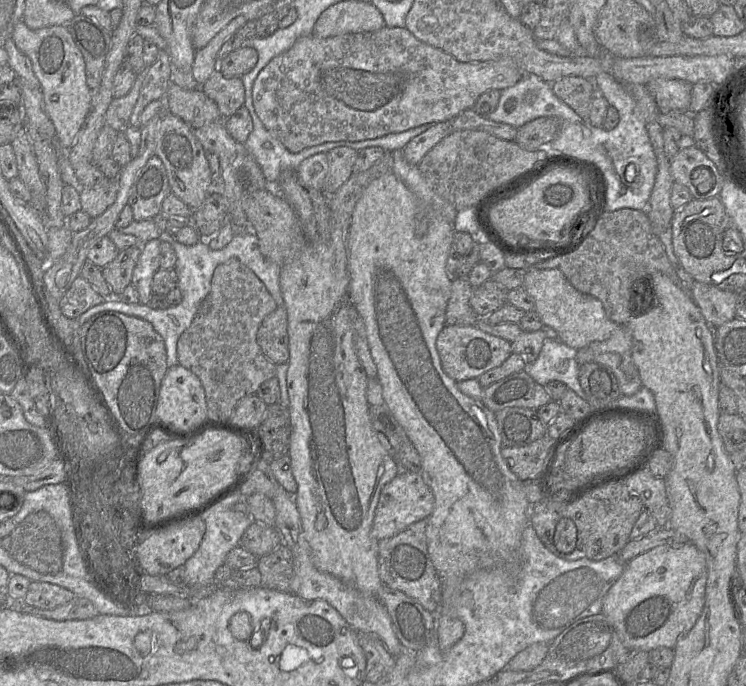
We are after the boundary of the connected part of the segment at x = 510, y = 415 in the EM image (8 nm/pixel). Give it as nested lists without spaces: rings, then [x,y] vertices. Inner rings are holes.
[[[509,407],[495,412],[502,445],[505,447],[527,446],[547,435],[545,425],[537,409]]]

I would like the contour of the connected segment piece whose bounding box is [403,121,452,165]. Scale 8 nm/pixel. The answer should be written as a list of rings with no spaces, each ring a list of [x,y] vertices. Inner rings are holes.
[[[450,121],[432,124],[429,129],[412,138],[403,148],[406,161],[418,165],[423,157],[451,131]]]

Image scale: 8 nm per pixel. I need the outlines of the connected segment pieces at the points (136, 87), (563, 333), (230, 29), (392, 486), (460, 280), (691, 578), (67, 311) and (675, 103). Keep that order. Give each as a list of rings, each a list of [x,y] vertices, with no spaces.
[[[146,70],[136,75],[135,82],[127,95],[113,98],[105,115],[105,125],[118,132],[123,132],[130,125],[130,116],[139,97],[145,77]]]
[[[528,268],[523,286],[532,297],[534,310],[539,314],[543,325],[553,328],[562,342],[571,348],[579,350],[592,342],[604,341],[618,327],[608,317],[600,300],[579,292],[559,269]]]
[[[244,16],[234,18],[206,46],[196,50],[191,73],[199,84],[203,85],[218,68],[218,53],[223,44],[246,22],[247,18]]]
[[[401,470],[381,490],[375,510],[371,535],[381,541],[405,530],[411,524],[427,519],[434,508],[434,496],[420,473]]]
[[[453,277],[451,296],[446,308],[447,324],[475,325],[479,317],[470,305],[473,289],[467,277]]]
[[[686,543],[679,547],[671,545],[660,545],[646,551],[625,564],[624,571],[619,579],[607,591],[602,601],[602,613],[615,629],[622,643],[630,650],[652,651],[656,648],[671,648],[673,649],[678,639],[686,634],[696,623],[701,615],[705,604],[705,590],[707,582],[707,564],[704,554],[692,543]]]
[[[78,276],[59,300],[59,306],[64,316],[78,320],[88,309],[104,302],[105,297],[98,294],[83,277]]]
[[[657,78],[647,83],[660,112],[690,113],[693,85],[680,79]]]

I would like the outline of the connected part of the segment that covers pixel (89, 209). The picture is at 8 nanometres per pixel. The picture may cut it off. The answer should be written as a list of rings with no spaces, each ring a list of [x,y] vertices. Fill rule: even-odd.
[[[107,179],[92,188],[79,188],[81,211],[94,219],[103,214],[116,200],[119,190],[117,179]]]

